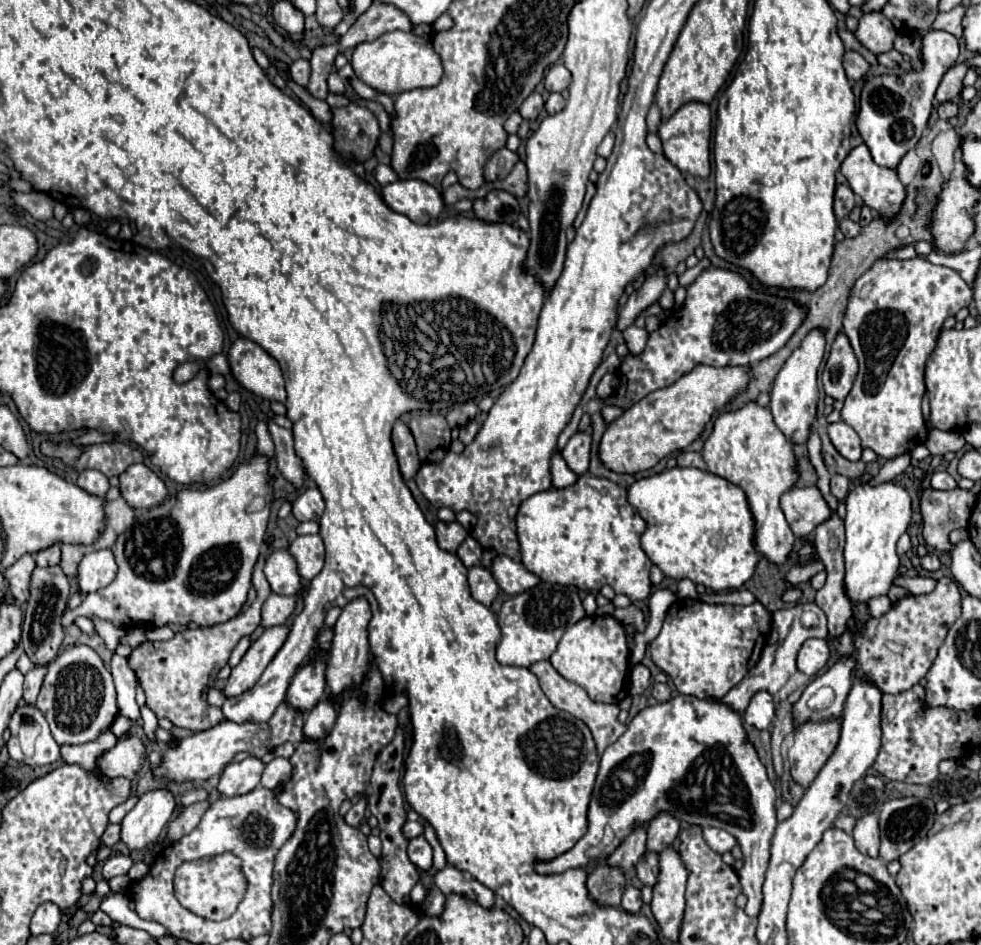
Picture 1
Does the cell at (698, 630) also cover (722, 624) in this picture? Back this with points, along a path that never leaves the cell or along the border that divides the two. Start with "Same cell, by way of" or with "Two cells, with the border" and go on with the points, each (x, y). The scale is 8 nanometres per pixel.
Same cell, by way of (711, 627)

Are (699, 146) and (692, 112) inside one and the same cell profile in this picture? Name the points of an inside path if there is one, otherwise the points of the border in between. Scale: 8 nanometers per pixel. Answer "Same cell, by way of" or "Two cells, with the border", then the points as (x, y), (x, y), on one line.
Same cell, by way of (706, 129)

